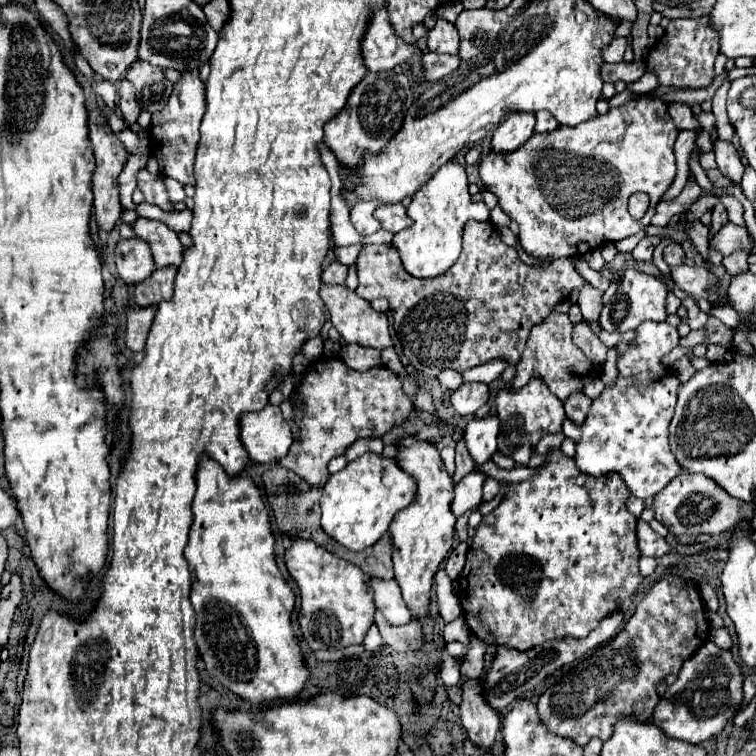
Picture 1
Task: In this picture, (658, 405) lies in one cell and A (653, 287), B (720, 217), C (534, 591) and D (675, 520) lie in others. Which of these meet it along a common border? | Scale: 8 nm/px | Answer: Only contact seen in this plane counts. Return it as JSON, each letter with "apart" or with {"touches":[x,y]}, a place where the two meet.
{"A":{"touches":[650,320]},"B":"apart","C":{"touches":[603,476]},"D":{"touches":[668,482]}}

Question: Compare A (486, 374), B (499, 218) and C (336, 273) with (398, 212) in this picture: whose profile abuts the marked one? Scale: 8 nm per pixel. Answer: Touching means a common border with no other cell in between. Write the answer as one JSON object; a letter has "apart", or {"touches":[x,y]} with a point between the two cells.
{"A":"apart","B":"apart","C":"apart"}

